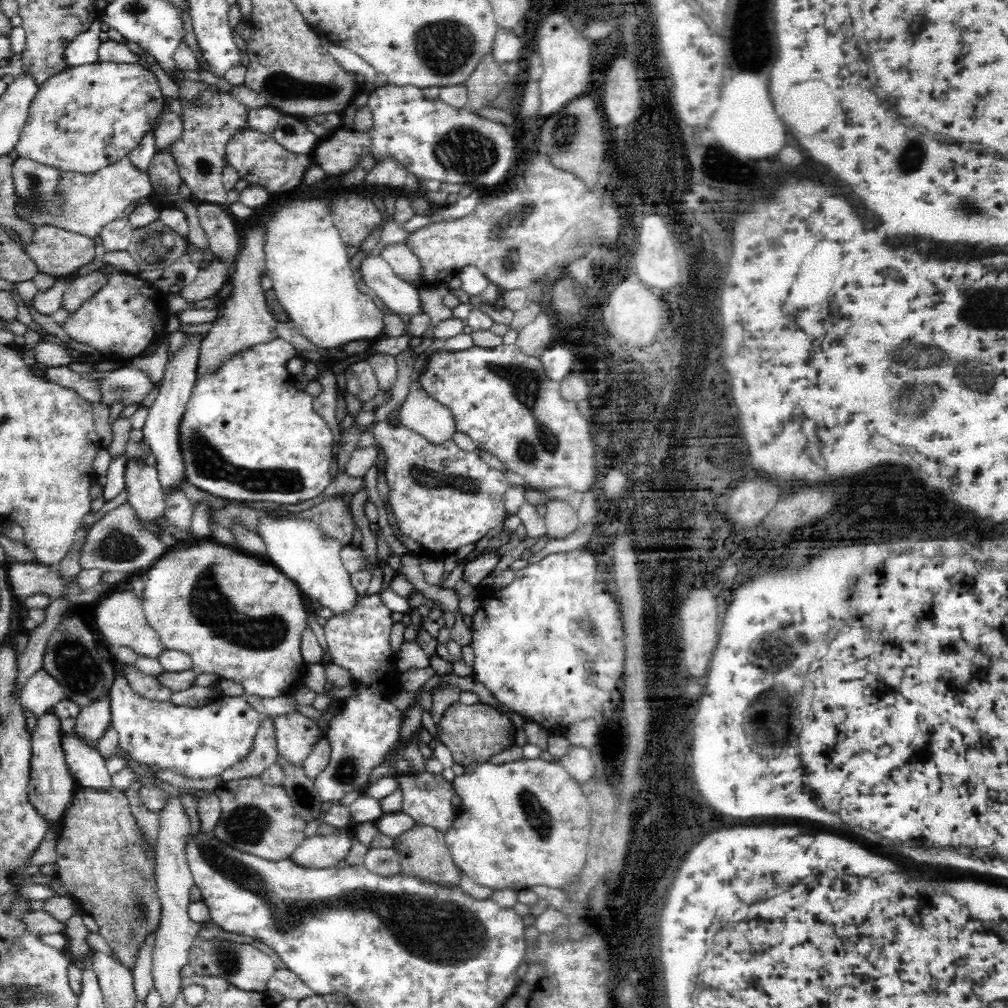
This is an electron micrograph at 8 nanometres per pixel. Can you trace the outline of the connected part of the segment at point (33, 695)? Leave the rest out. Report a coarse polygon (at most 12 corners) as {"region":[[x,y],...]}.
{"region":[[43,668],[26,682],[19,702],[36,716],[63,699]]}

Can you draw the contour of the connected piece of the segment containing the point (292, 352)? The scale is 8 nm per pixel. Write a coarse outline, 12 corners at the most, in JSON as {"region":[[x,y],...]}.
{"region":[[278,337],[196,378],[178,448],[190,484],[302,504],[332,430]]}

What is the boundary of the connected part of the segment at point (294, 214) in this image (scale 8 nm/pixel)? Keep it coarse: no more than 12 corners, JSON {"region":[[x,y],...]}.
{"region":[[331,199],[266,214],[265,276],[312,344],[381,338]]}

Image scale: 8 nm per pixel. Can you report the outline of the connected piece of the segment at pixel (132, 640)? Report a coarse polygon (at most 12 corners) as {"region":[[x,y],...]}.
{"region":[[129,580],[92,610],[111,648],[157,659],[162,643]]}

